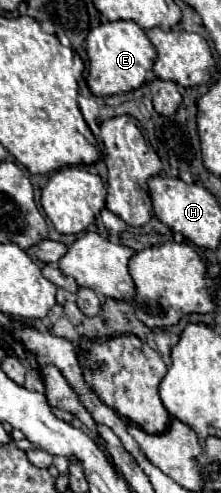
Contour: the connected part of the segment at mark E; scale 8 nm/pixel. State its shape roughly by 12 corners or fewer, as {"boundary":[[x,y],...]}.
{"boundary":[[135,22],[85,40],[95,96],[137,90],[157,52]]}

